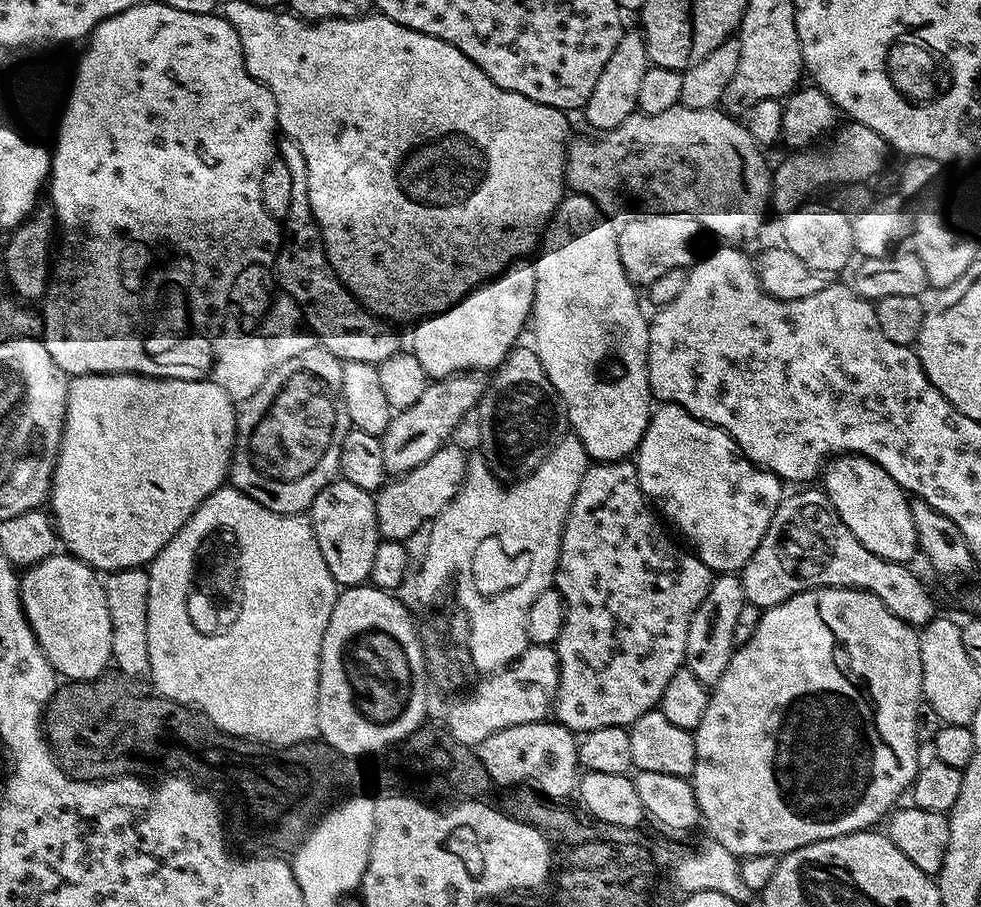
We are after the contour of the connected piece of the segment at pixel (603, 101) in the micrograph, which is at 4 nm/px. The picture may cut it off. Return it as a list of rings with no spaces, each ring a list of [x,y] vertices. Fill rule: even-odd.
[[[625,31],[618,46],[614,46],[614,54],[610,54],[606,66],[602,66],[602,74],[598,74],[598,82],[594,82],[594,90],[590,90],[590,98],[584,103],[582,115],[585,122],[597,128],[592,130],[600,134],[614,130],[637,111],[638,90],[649,66],[643,35],[639,31]]]

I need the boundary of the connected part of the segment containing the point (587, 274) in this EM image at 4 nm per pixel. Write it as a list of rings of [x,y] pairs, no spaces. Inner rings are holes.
[[[568,194],[560,201],[560,205],[556,208],[556,213],[552,215],[542,237],[544,253],[538,258],[535,257],[534,260],[536,265],[536,297],[530,317],[530,336],[532,332],[533,340],[531,343],[542,362],[542,370],[546,370],[546,378],[550,378],[554,390],[559,394],[560,400],[564,404],[567,427],[579,438],[589,457],[596,462],[629,459],[639,448],[654,411],[654,397],[648,381],[648,326],[650,320],[647,315],[644,317],[644,312],[640,309],[640,296],[636,293],[639,292],[637,285],[632,283],[622,266],[622,258],[618,254],[617,225],[615,223],[612,225],[608,220],[611,219],[601,212],[593,200],[585,196]]]

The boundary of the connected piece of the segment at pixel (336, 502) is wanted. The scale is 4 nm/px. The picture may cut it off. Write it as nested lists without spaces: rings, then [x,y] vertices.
[[[337,478],[320,491],[318,498],[314,498],[310,519],[314,538],[318,538],[318,550],[322,550],[322,558],[326,558],[326,566],[337,585],[365,583],[370,566],[374,564],[374,550],[378,550],[381,541],[373,493],[358,490],[354,482]]]

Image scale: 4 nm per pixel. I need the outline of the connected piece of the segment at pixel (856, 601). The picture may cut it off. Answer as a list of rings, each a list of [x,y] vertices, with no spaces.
[[[811,588],[786,598],[786,602],[778,602],[778,606],[763,609],[758,630],[754,630],[754,638],[733,651],[722,678],[711,689],[702,722],[694,730],[696,761],[690,779],[700,807],[703,827],[708,827],[711,839],[731,852],[733,857],[779,858],[785,852],[793,852],[814,842],[879,825],[876,823],[880,819],[883,821],[893,811],[897,803],[895,800],[911,789],[912,779],[916,777],[918,745],[914,738],[914,710],[918,710],[923,694],[922,654],[917,629],[902,622],[902,618],[890,614],[882,598],[857,588]]]

